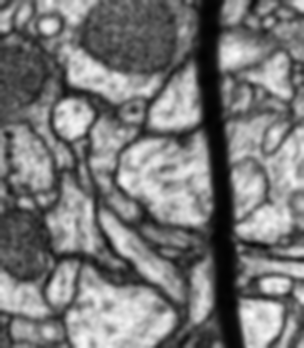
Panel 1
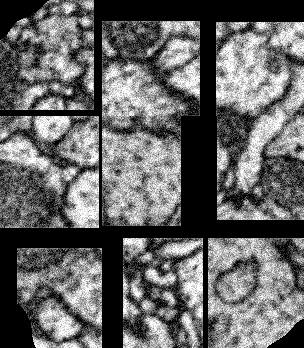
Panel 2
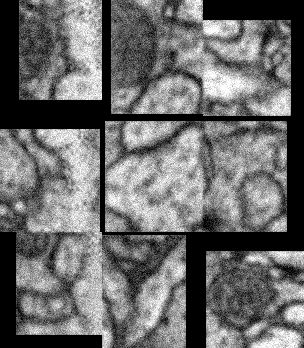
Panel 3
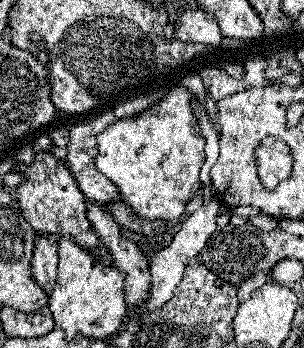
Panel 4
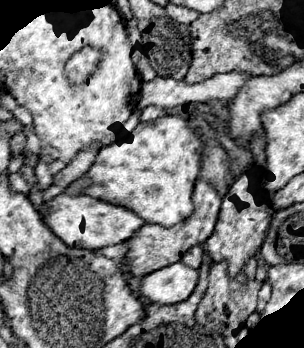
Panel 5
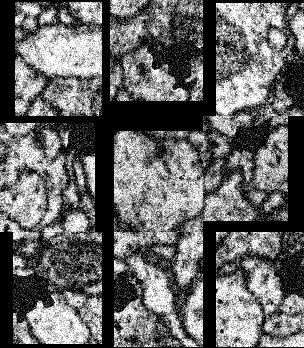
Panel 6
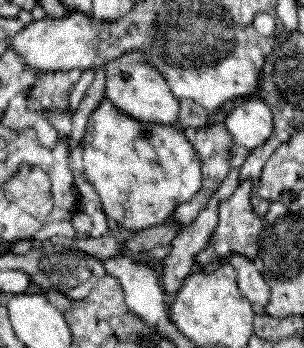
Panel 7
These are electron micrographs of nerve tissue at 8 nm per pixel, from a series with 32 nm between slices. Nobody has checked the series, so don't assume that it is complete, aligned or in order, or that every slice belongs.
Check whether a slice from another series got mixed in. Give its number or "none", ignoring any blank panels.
none

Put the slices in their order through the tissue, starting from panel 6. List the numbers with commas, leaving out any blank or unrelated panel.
6, 7, 1, 3, 4, 2, 5

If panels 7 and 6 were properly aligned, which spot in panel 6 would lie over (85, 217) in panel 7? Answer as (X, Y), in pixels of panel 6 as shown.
(78, 218)

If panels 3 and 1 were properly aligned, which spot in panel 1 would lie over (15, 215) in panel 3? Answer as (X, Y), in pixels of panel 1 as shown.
(35, 207)

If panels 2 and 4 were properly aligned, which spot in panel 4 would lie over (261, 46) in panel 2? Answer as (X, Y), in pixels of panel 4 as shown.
(77, 323)

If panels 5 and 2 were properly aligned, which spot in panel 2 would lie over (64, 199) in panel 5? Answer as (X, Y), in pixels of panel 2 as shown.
(139, 247)

